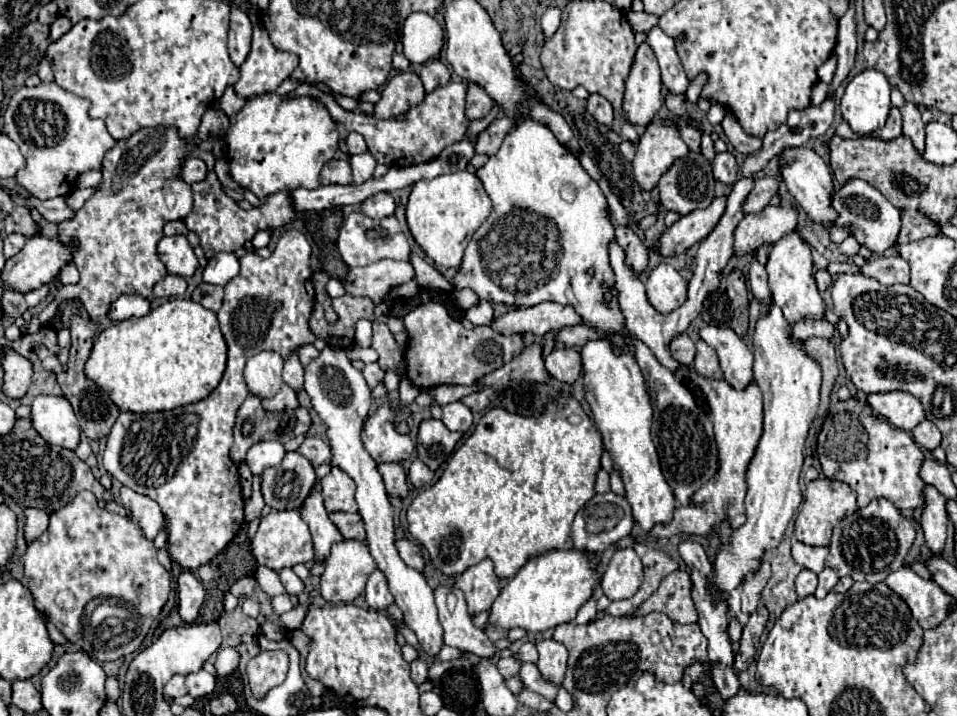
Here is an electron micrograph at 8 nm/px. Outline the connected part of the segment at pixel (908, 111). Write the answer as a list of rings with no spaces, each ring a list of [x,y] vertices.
[[[905,104],[901,108],[901,114],[903,114],[903,134],[907,138],[911,138],[915,150],[919,154],[923,154],[923,142],[925,142],[925,124],[921,120],[921,112],[917,110],[915,104]]]

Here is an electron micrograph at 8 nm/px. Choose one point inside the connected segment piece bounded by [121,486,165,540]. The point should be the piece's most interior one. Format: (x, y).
(145, 512)

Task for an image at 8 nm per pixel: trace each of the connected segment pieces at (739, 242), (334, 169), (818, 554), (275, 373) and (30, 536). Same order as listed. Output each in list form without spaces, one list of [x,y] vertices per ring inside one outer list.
[[[765,206],[757,214],[747,214],[735,228],[733,256],[745,256],[761,246],[773,246],[779,238],[793,232],[797,222],[797,210],[783,206]]]
[[[331,160],[321,170],[321,184],[351,184],[351,164],[347,160]]]
[[[795,542],[793,548],[793,560],[803,566],[803,568],[809,568],[813,572],[821,572],[825,568],[825,558],[829,554],[827,548],[817,548],[817,546],[807,546],[803,542]]]
[[[259,352],[249,358],[243,370],[249,394],[255,394],[257,398],[273,398],[283,384],[281,370],[283,358],[275,352]]]
[[[25,508],[25,516],[27,516],[27,522],[25,522],[25,540],[27,544],[35,542],[49,526],[49,514],[43,512],[43,510],[35,510],[35,508]]]

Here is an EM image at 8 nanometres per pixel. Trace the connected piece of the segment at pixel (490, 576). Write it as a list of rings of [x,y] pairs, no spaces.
[[[489,558],[469,566],[463,574],[459,574],[455,586],[463,590],[471,616],[489,610],[501,592],[501,580],[497,578]]]

